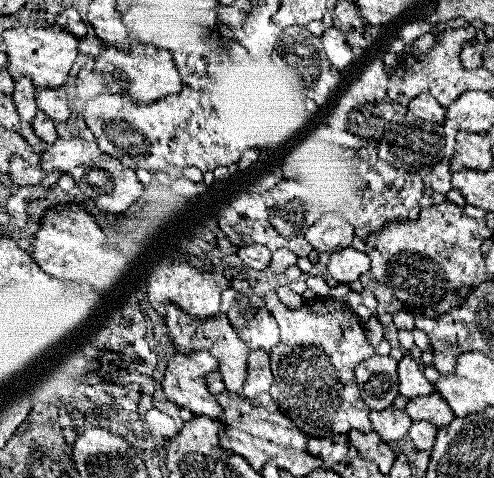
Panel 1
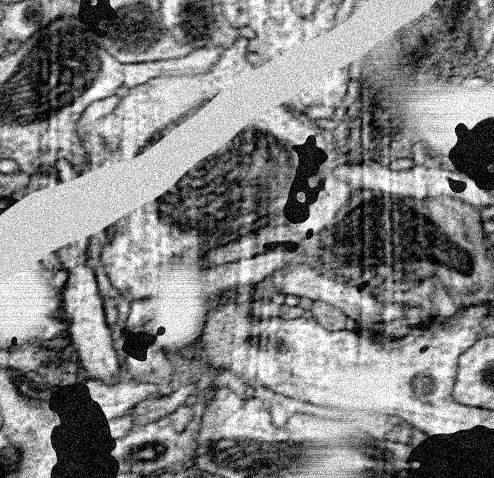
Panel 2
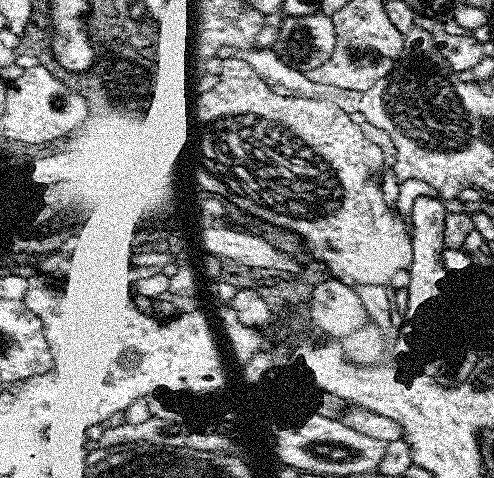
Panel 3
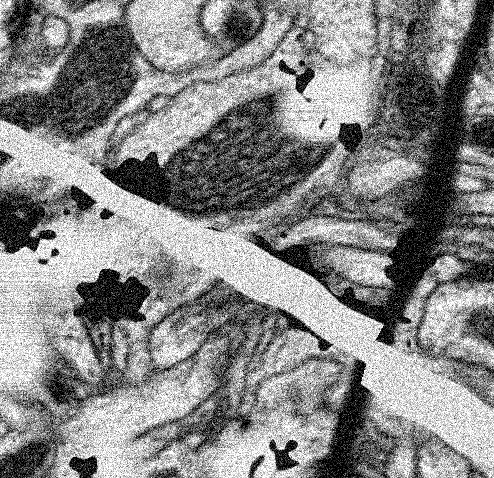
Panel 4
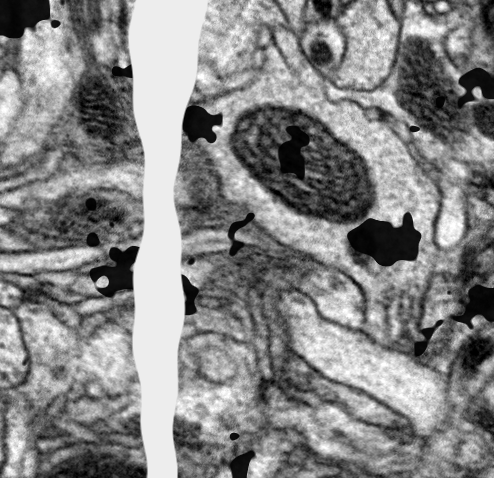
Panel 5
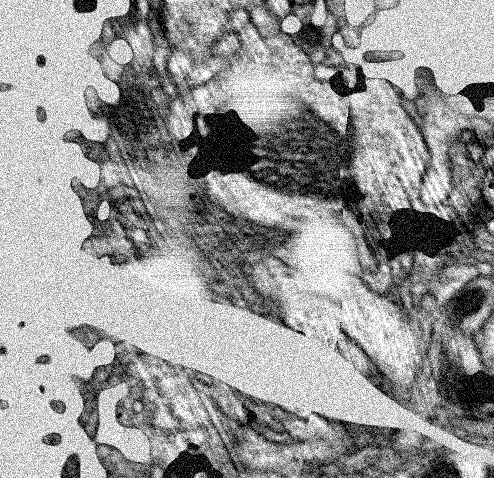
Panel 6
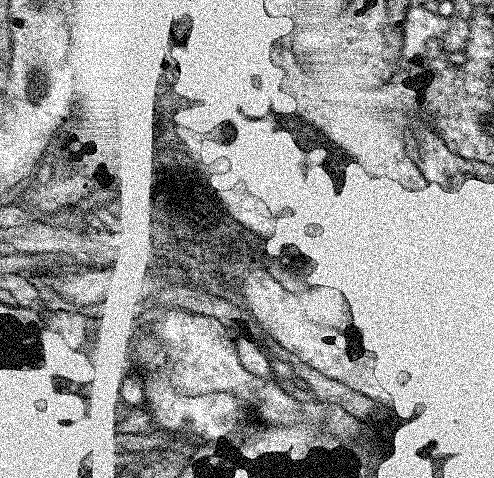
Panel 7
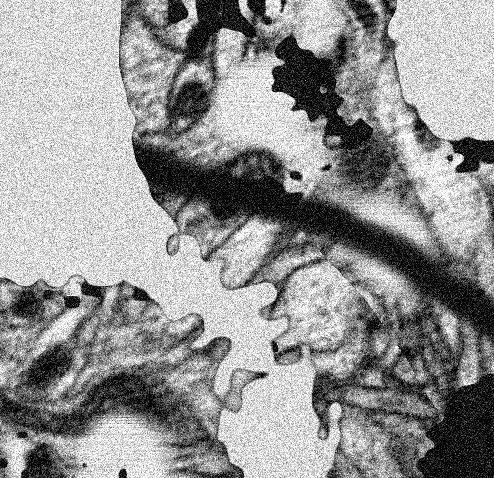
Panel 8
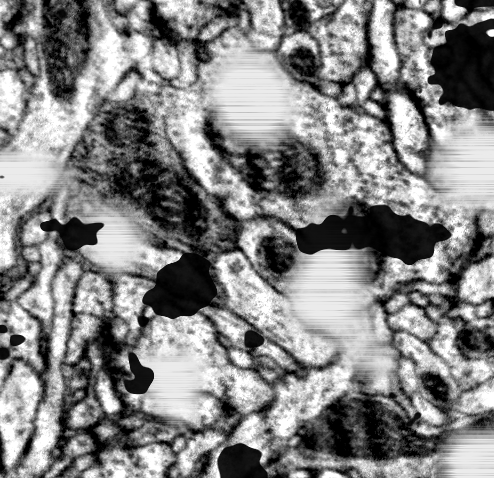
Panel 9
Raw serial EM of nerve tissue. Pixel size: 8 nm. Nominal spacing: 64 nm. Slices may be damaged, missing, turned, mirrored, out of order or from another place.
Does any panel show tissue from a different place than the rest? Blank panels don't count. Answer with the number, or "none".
1

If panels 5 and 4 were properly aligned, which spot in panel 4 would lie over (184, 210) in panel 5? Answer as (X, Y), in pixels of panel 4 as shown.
(379, 202)

